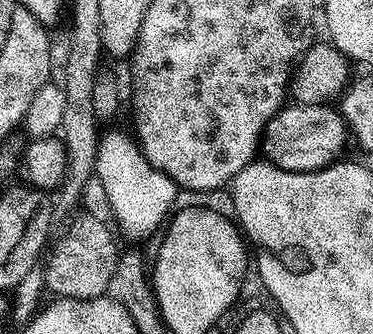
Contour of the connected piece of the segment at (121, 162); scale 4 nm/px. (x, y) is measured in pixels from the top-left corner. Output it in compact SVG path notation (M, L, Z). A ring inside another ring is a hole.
M110 131L99 143L94 173L97 181L102 181L106 202L114 209L119 231L122 229L126 234L150 234L171 217L180 188L167 174L156 169L142 155L137 145L133 145L120 131Z

